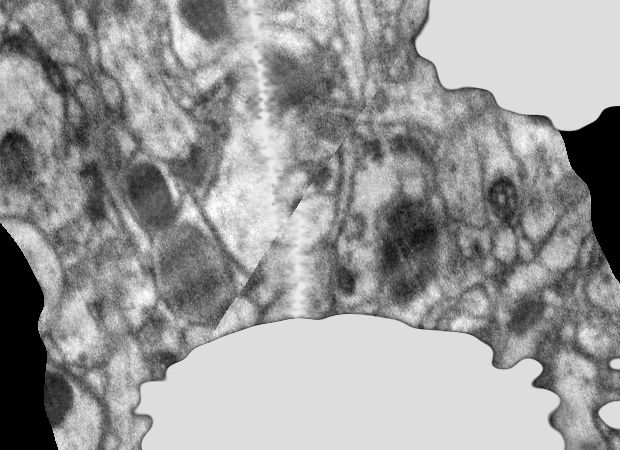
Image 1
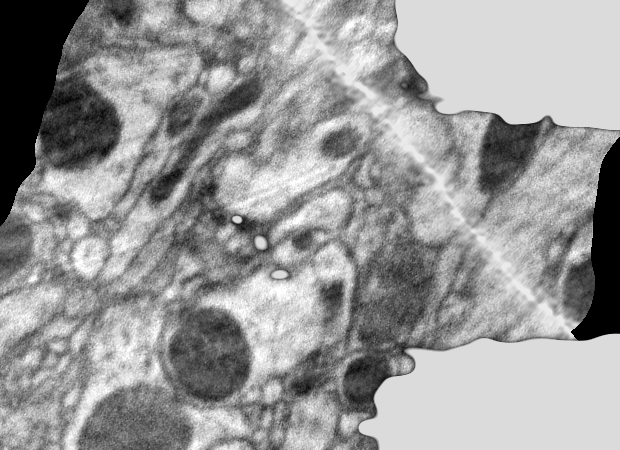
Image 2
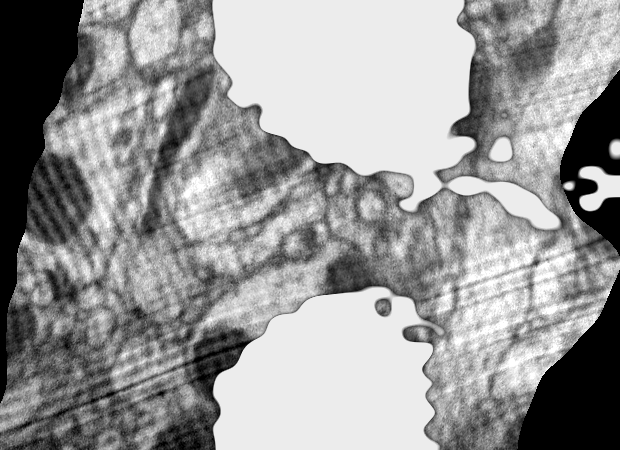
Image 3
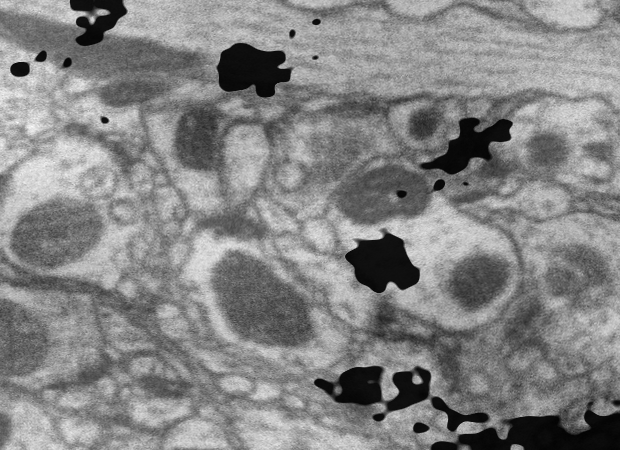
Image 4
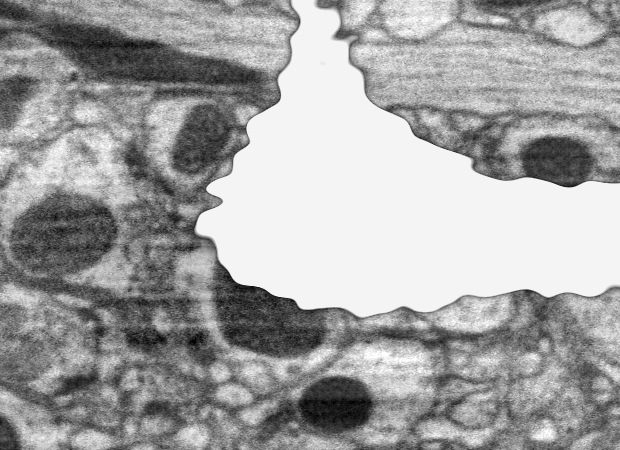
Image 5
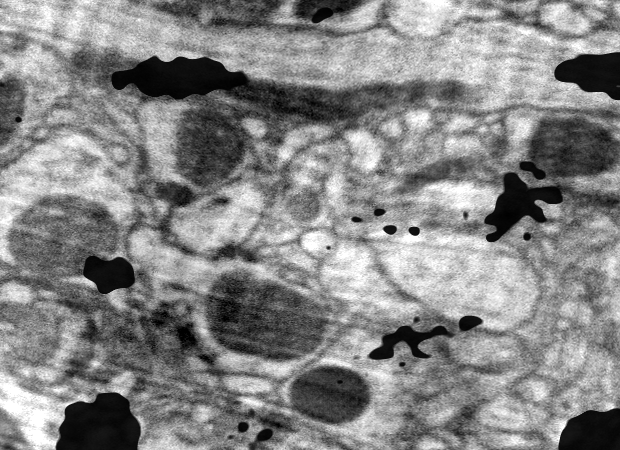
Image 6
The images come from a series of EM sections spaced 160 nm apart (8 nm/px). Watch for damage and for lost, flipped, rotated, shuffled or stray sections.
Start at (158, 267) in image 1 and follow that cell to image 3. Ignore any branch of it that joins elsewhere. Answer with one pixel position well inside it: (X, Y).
(403, 253)

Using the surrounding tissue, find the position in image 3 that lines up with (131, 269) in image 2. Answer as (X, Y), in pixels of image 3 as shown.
(145, 313)

